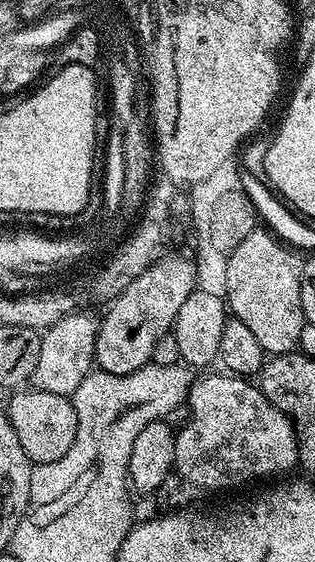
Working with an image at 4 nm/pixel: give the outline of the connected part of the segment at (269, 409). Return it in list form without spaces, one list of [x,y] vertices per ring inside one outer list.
[[[228,373],[205,375],[192,380],[187,391],[189,417],[184,427],[176,432],[175,461],[176,474],[182,475],[190,488],[202,487],[205,491],[225,491],[228,487],[241,487],[252,479],[265,479],[268,475],[281,477],[284,471],[298,466],[297,429],[292,419],[283,414],[267,397],[263,397],[260,386],[253,387],[248,378]]]

